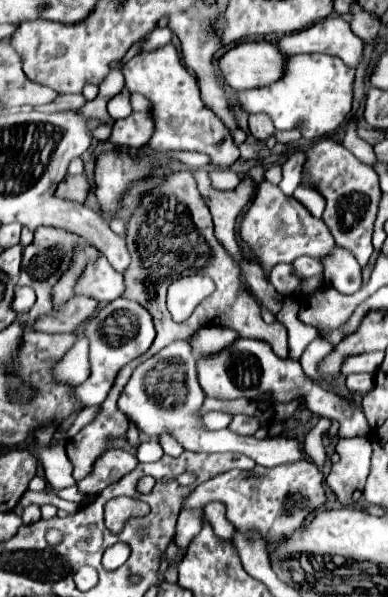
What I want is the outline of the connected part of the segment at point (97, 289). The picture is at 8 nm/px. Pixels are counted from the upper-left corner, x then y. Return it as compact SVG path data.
M88 248L88 256L90 256L90 262L78 280L76 294L92 296L102 304L108 304L108 302L120 298L126 292L124 276L114 272L114 268L108 264L106 256L102 256L98 250Z

